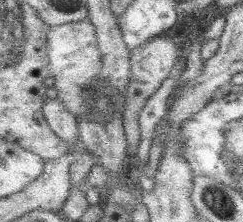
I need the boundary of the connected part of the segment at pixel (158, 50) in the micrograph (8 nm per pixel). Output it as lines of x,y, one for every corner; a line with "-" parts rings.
166,32
158,35
155,39
147,42
143,50
136,49
133,51
132,76
130,77
130,84
126,89
126,110
124,116
124,129
126,130
128,151
134,154
139,151
141,145
141,131
139,131
139,113
143,107
146,106
146,101
157,93
157,90
163,85
163,82
170,77
178,58
178,36
174,32

